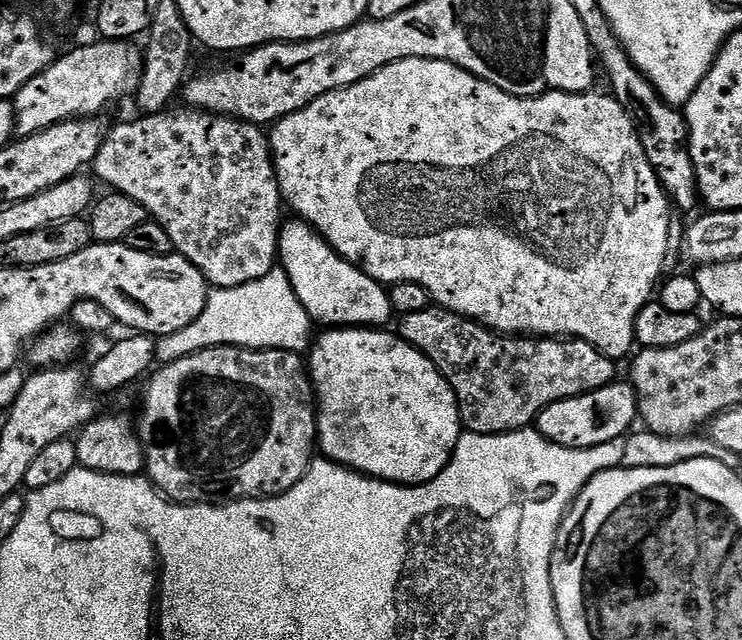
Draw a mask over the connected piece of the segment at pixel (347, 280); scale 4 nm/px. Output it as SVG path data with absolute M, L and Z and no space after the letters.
M292 218L280 229L280 251L278 253L278 264L284 273L290 278L294 286L294 294L298 302L306 310L309 321L324 326L363 326L373 330L379 329L388 319L393 319L394 313L392 303L388 297L388 288L380 284L374 278L370 278L356 264L351 264L346 258L342 258L331 248L328 241L316 231L312 225L305 220Z

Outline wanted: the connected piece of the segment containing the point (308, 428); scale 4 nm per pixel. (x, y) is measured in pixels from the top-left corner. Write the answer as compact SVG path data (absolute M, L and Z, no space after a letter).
M207 348L165 364L151 373L144 392L144 405L140 408L138 431L144 444L144 463L147 479L151 480L169 500L177 504L210 504L229 498L263 498L277 496L297 484L312 465L318 448L316 438L316 394L306 360L299 352L284 352L281 348Z

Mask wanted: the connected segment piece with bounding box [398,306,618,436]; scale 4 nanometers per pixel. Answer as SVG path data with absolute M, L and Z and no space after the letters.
M433 306L418 310L418 314L399 317L398 335L414 346L444 375L460 404L460 422L467 431L479 436L499 436L506 432L527 429L540 415L540 411L559 400L581 396L613 383L617 379L617 361L602 354L585 340L571 338L513 338L493 332L469 316L459 316L449 308Z

